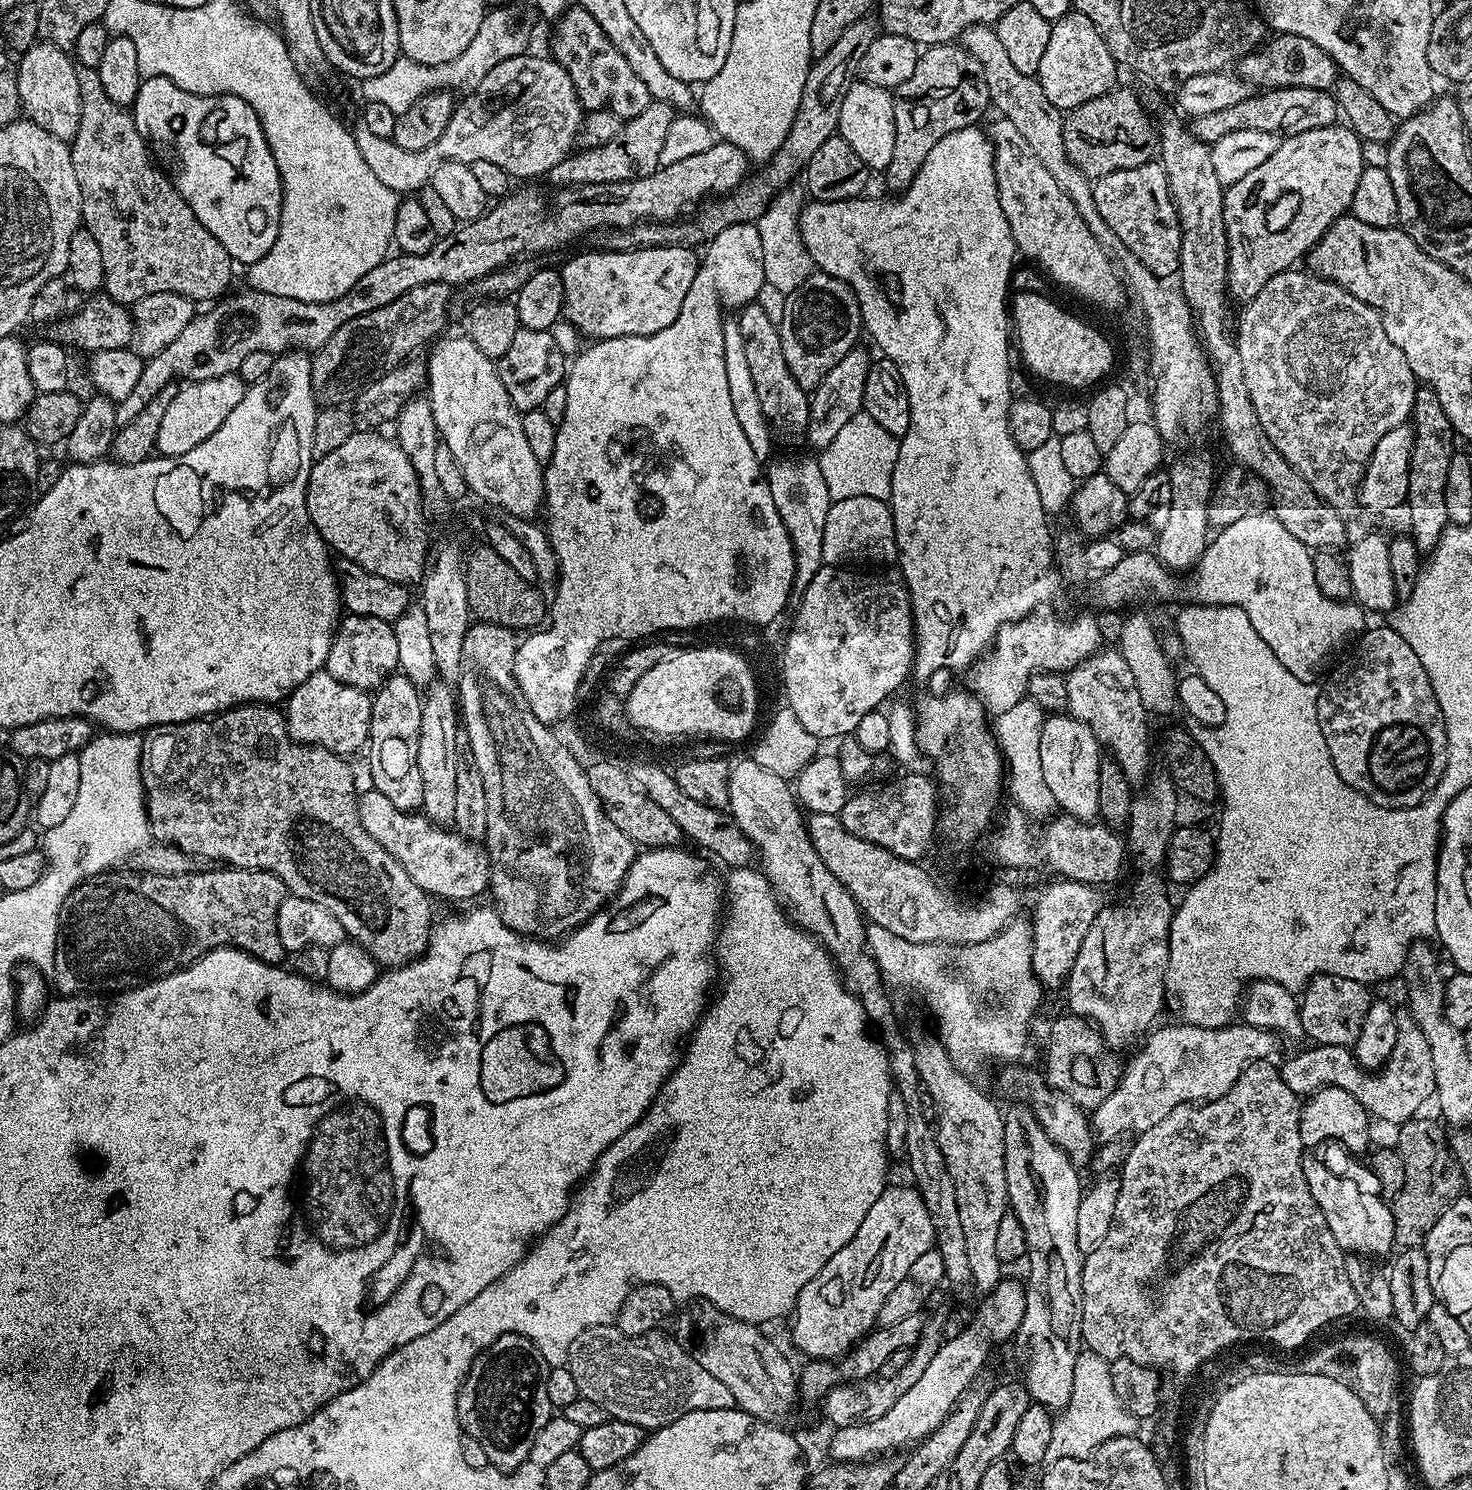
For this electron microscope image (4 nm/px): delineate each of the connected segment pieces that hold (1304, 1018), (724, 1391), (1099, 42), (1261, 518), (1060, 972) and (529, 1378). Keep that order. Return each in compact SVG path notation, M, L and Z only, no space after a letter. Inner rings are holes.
M1315 976L1309 980L1298 1000L1298 1011L1304 1036L1313 1045L1352 1048L1358 1034L1362 1034L1362 1021L1370 1010L1374 996L1365 985L1337 976Z
M615 1323L587 1328L578 1334L578 1338L574 1338L574 1342L570 1342L566 1367L570 1374L574 1374L574 1386L578 1386L583 1399L598 1402L598 1406L602 1406L602 1410L606 1410L611 1419L631 1422L645 1430L669 1425L675 1418L694 1410L728 1409L736 1405L730 1390L695 1362L678 1339L662 1330L640 1337L629 1337L624 1336Z
M1073 10L1053 23L1050 42L1046 42L1042 63L1035 77L1054 107L1071 110L1082 106L1082 102L1090 102L1090 98L1098 98L1110 91L1117 83L1116 71L1116 57L1106 46L1094 22L1090 22L1086 14Z
M1267 511L1253 512L1251 516L1238 518L1238 522L1230 522L1230 526L1219 529L1209 539L1200 555L1200 561L1191 569L1187 577L1189 580L1181 586L1180 592L1189 596L1193 605L1213 604L1219 608L1234 606L1242 609L1246 618L1250 618L1250 626L1258 630L1262 642L1270 646L1278 662L1282 662L1282 666L1286 666L1286 670L1290 670L1294 678L1307 684L1316 684L1325 675L1329 665L1337 659L1336 652L1343 653L1365 632L1366 613L1355 602L1330 600L1318 590L1312 557L1313 553L1305 544L1298 542L1298 538L1291 534L1286 534L1282 522L1278 522L1275 516Z
M1059 879L1050 888L1044 888L1036 905L1032 908L1032 954L1031 971L1035 979L1045 989L1056 988L1068 979L1068 971L1074 966L1074 958L1078 958L1078 950L1082 946L1082 938L1086 938L1086 930L1100 913L1102 901L1095 887L1091 884L1079 884L1073 880Z
M507 1332L485 1352L479 1352L456 1396L456 1405L461 1433L474 1438L474 1442L482 1442L489 1465L509 1474L523 1469L520 1467L532 1456L536 1436L554 1420L553 1413L548 1411L552 1403L546 1398L546 1372L532 1340ZM536 1407L549 1413L535 1412L532 1408Z

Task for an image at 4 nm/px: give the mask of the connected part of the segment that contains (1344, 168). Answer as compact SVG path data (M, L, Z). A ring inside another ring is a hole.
M1337 122L1330 126L1322 126L1318 130L1306 130L1305 132L1294 132L1285 135L1281 139L1278 150L1274 150L1274 154L1270 154L1270 158L1266 158L1266 162L1262 162L1262 166L1258 166L1255 170L1250 170L1250 174L1246 174L1246 178L1242 178L1239 182L1227 185L1224 190L1224 229L1226 230L1226 242L1228 243L1228 295L1233 301L1247 302L1253 300L1258 294L1258 290L1262 290L1262 286L1266 286L1266 282L1270 282L1270 278L1274 278L1279 272L1289 271L1293 266L1305 259L1312 247L1322 239L1326 234L1326 230L1330 227L1339 216L1345 215L1351 209L1354 202L1354 190L1358 188L1358 178L1362 178L1366 167L1364 161L1365 145L1359 136L1352 131L1351 128L1343 123Z

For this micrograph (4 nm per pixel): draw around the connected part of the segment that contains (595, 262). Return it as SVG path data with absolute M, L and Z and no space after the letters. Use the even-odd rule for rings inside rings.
M669 246L667 248L634 248L631 250L603 250L584 252L568 260L559 269L564 287L563 319L573 324L581 337L589 341L609 340L623 336L649 336L666 330L680 316L682 302L690 291L698 267L698 256L691 247Z

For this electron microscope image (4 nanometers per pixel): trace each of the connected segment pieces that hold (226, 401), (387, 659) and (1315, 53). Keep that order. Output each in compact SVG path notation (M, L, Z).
M239 375L219 376L209 380L194 380L183 385L177 391L174 402L163 415L162 426L159 427L155 451L161 456L181 456L194 446L206 442L222 422L226 422L226 417L230 415L230 410L238 406L244 397L245 383Z
M348 614L337 623L326 670L334 678L338 678L338 682L355 688L375 690L399 667L398 638L394 638L394 630L389 621Z
M1283 34L1280 44L1269 43L1259 50L1249 52L1238 64L1239 75L1249 86L1267 90L1269 88L1313 88L1327 92L1335 89L1338 69L1334 58L1322 50L1322 46L1314 46L1310 38L1302 38L1298 34Z

